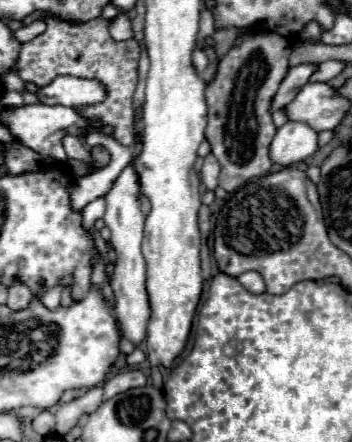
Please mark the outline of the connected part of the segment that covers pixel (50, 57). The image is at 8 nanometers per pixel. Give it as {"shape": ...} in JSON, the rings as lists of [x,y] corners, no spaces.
{"shape":[[[46,20],[46,22],[48,30],[44,34],[22,44],[18,60],[20,78],[26,82],[34,82],[38,86],[52,82],[60,74],[84,76],[84,78],[92,76],[96,80],[104,80],[104,86],[108,88],[108,100],[104,100],[104,104],[86,106],[82,108],[82,112],[84,116],[96,116],[100,124],[112,124],[116,128],[114,138],[124,146],[132,146],[136,134],[132,96],[138,82],[138,56],[140,56],[136,40],[130,38],[124,42],[116,42],[108,32],[108,24],[92,24],[92,20],[76,26],[58,20]]]}

